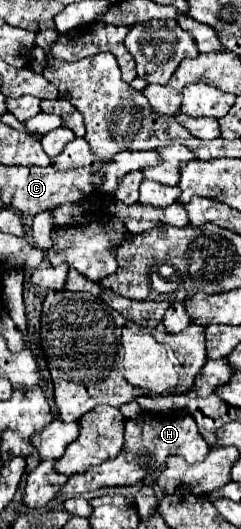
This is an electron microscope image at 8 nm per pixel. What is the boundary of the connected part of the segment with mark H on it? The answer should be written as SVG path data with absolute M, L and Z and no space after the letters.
M169 411L169 413L141 413L135 419L129 419L125 425L125 445L115 459L107 463L89 467L83 475L71 475L67 485L63 487L65 497L73 497L85 491L95 491L99 487L113 485L133 485L145 479L151 471L159 469L169 455L181 455L185 461L201 461L209 453L209 445L199 435L199 429L193 417L185 411Z

